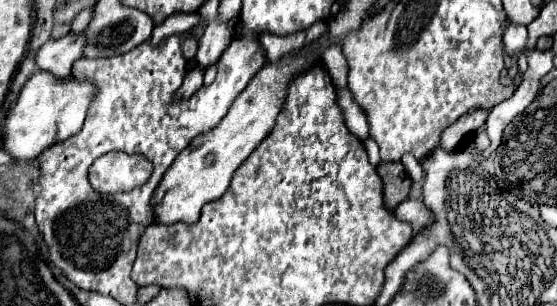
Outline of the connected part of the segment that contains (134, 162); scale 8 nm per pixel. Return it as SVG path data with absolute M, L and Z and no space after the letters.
M112 151L91 164L89 182L101 194L117 194L145 184L151 172L153 164L145 156Z

